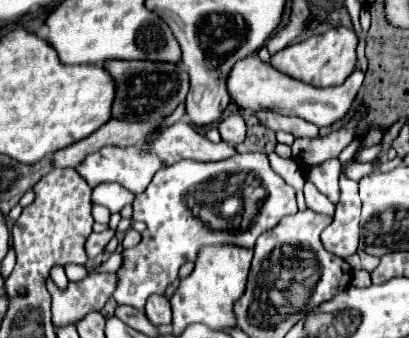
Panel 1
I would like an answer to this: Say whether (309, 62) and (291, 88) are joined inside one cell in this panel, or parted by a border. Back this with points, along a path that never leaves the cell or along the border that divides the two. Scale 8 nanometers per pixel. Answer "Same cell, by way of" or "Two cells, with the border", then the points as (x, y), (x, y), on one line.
Two cells, with the border (270, 63), (277, 71), (282, 71), (293, 79), (299, 79), (299, 81), (314, 85), (315, 87), (334, 87), (343, 83)

